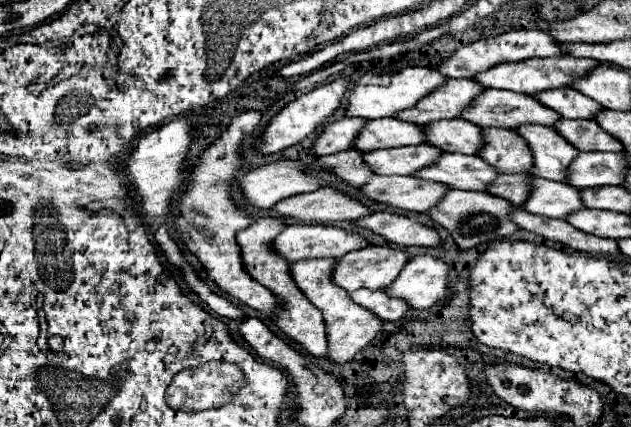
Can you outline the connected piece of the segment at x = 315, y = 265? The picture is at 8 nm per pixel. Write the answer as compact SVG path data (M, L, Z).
M313 258L313 260L299 260L297 264L291 264L291 274L297 286L303 290L303 294L323 312L325 324L327 324L327 340L329 340L329 360L333 362L349 362L355 358L355 354L373 342L377 332L381 330L383 322L379 316L375 316L371 310L361 308L355 304L345 292L345 288L339 288L333 284L333 266L337 264L335 258Z

